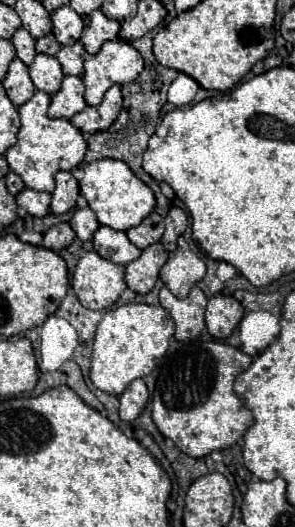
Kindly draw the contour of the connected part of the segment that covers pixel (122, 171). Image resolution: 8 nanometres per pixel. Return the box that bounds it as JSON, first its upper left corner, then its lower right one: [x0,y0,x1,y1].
[78,159,154,231]

